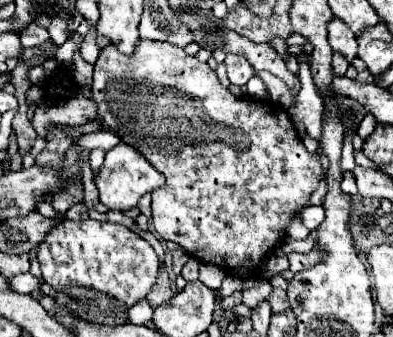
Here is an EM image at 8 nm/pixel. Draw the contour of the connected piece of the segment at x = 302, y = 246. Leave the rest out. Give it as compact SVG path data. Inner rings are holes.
M317 229L310 231L306 239L297 240L294 242L293 249L299 253L307 254L315 245L317 235Z

